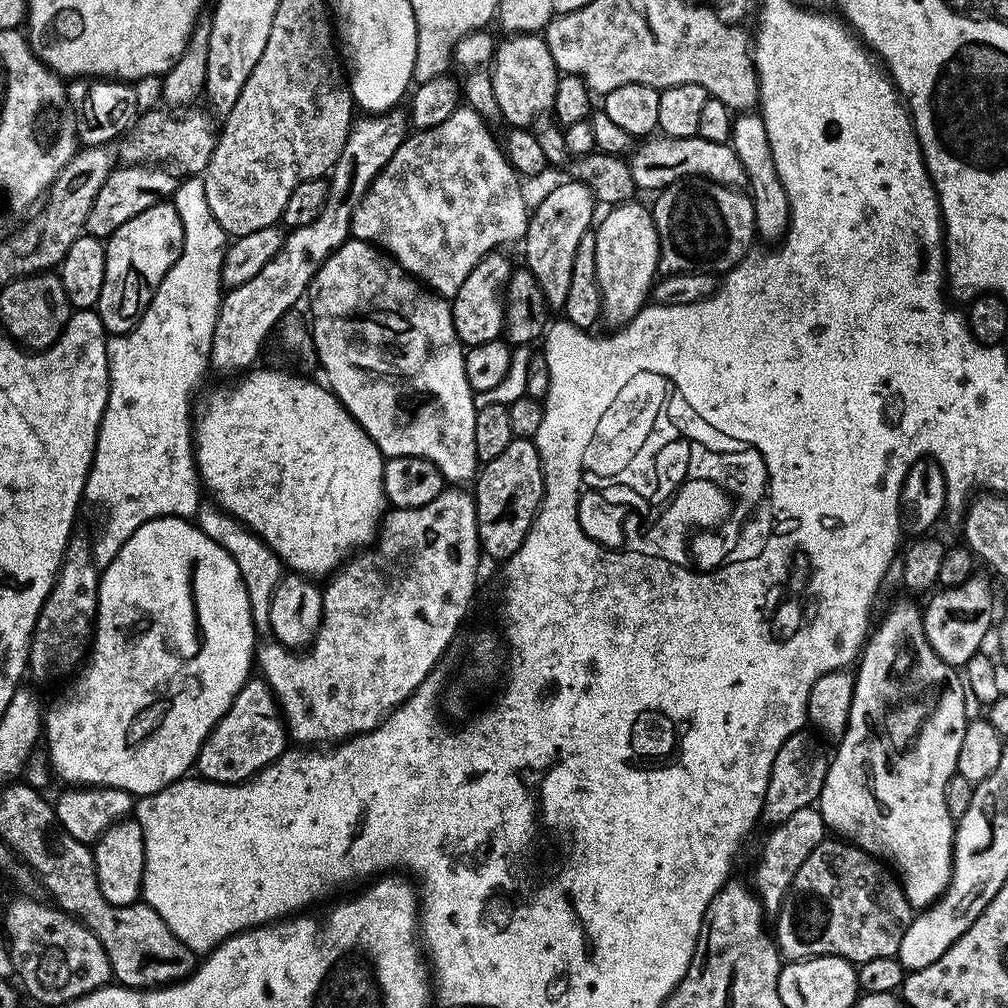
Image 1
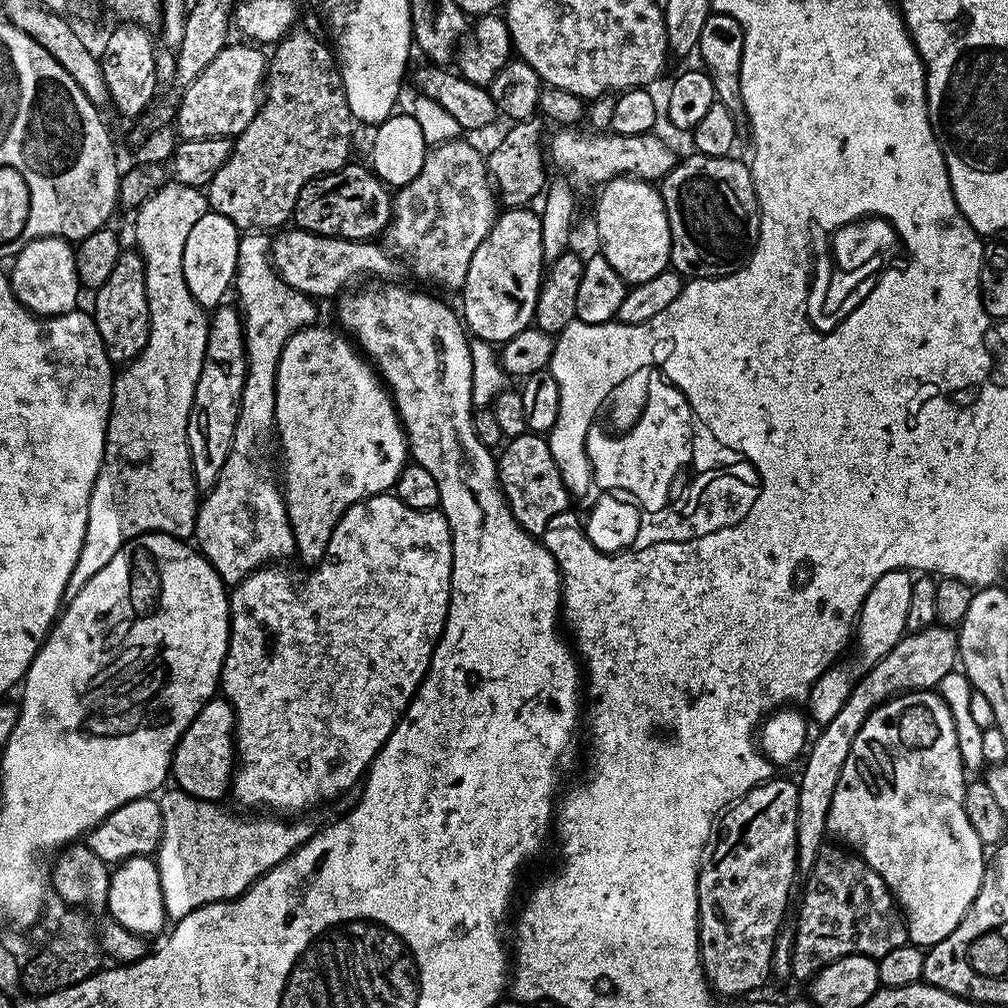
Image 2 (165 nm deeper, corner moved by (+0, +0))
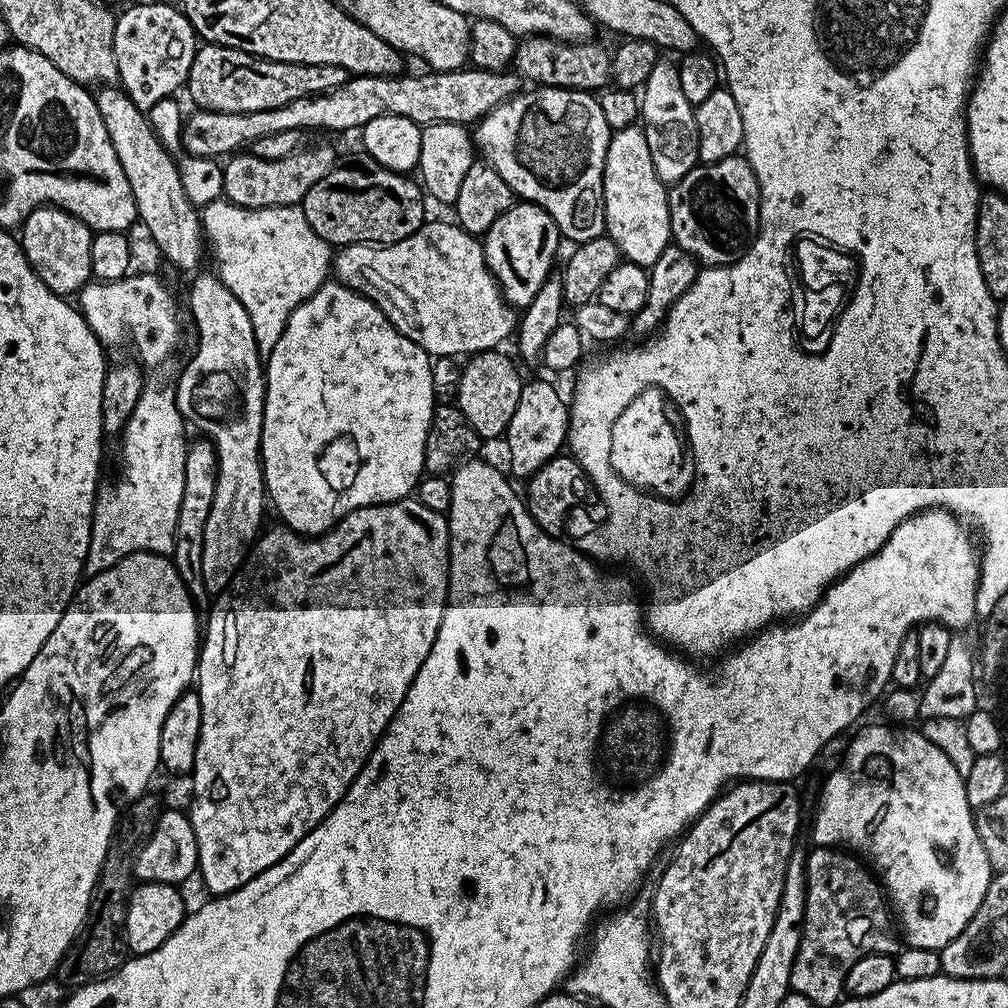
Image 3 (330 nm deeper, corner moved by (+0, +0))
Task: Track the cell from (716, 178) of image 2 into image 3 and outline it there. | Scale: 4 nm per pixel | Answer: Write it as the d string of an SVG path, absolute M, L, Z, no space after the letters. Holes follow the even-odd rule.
M743 155L728 156L713 164L697 164L677 184L668 188L668 209L672 240L686 254L696 259L697 265L722 268L738 262L746 253L756 233L760 231L760 187L754 170Z

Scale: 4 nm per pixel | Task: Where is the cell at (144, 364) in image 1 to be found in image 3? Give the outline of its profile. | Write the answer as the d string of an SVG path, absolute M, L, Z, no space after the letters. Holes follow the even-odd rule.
M145 383L119 441L120 477L109 488L101 487L96 497L90 546L84 563L85 577L102 574L135 552L168 556L174 550L188 453L184 428L186 421L176 405L175 387Z

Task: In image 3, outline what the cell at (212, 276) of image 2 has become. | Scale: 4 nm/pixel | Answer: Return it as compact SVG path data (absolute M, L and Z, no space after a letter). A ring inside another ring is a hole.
M201 271L201 276L193 275L191 277L192 285L188 288L188 308L192 311L192 320L196 323L196 349L192 352L192 357L188 360L188 365L180 372L180 381L174 384L176 389L176 405L181 414L184 415L185 421L189 425L192 424L197 428L197 433L203 434L207 439L211 440L216 457L218 458L218 478L216 479L216 489L214 490L214 506L210 506L210 518L206 518L206 534L202 542L202 578L204 579L204 590L208 594L223 594L228 585L232 583L232 577L235 576L239 568L244 567L250 545L261 535L262 527L260 523L264 520L264 504L266 508L266 489L264 486L264 466L260 459L260 439L262 438L262 422L264 421L264 386L266 383L266 368L262 363L262 357L254 342L254 326L250 326L250 314L246 314L246 310L242 306L242 302L238 302L238 298L234 298L234 294L230 294L230 290L224 285L220 277L215 271Z

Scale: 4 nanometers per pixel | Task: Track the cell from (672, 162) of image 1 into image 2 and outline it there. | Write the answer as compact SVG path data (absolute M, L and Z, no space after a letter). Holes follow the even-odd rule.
M564 126L556 133L551 133L550 144L552 140L552 152L550 148L550 164L556 168L561 168L563 175L569 181L580 184L596 184L595 186L603 186L609 180L615 180L618 176L634 176L641 180L649 182L659 181L668 175L678 163L678 156L672 153L672 148L664 140L659 140L656 134L646 136L618 136L615 134L589 134L583 136L581 129L576 126Z

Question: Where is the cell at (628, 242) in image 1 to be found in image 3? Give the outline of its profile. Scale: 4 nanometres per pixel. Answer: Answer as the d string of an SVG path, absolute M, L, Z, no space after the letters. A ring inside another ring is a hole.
M643 127L613 131L604 163L603 216L608 227L605 228L607 236L615 242L621 257L629 264L651 268L654 262L658 262L658 254L662 254L672 240L668 188L654 170Z

